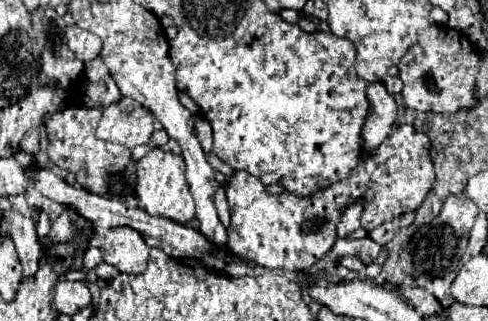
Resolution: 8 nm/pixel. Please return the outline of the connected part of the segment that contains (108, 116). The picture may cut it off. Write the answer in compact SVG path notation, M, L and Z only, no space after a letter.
M120 98L118 102L102 108L96 134L102 140L118 142L132 150L150 142L155 130L154 123L155 118L148 108L134 102L132 98Z

